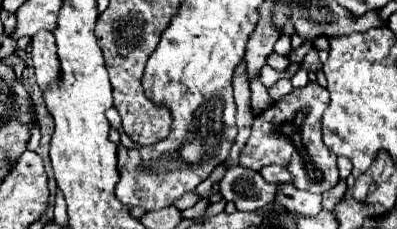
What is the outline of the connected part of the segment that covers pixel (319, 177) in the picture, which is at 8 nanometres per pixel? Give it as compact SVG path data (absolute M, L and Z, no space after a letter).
M316 81L292 89L280 101L274 101L272 107L254 117L252 135L240 153L240 165L254 171L268 165L280 165L292 173L292 185L296 189L310 193L324 193L332 189L340 181L336 155L332 155L332 151L322 143L320 131L320 119L328 101L328 89L320 87Z

